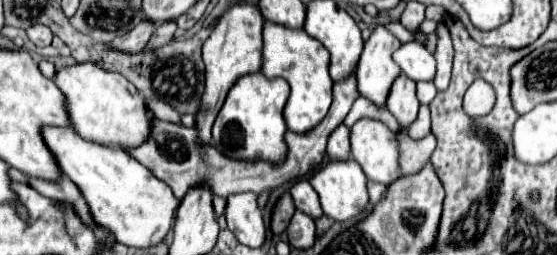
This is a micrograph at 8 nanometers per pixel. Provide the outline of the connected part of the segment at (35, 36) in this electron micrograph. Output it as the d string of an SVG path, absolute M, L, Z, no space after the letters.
M32 25L32 27L28 27L26 29L26 35L28 35L28 39L36 45L36 47L46 47L46 45L50 45L50 41L52 41L52 31L46 27L46 25Z

